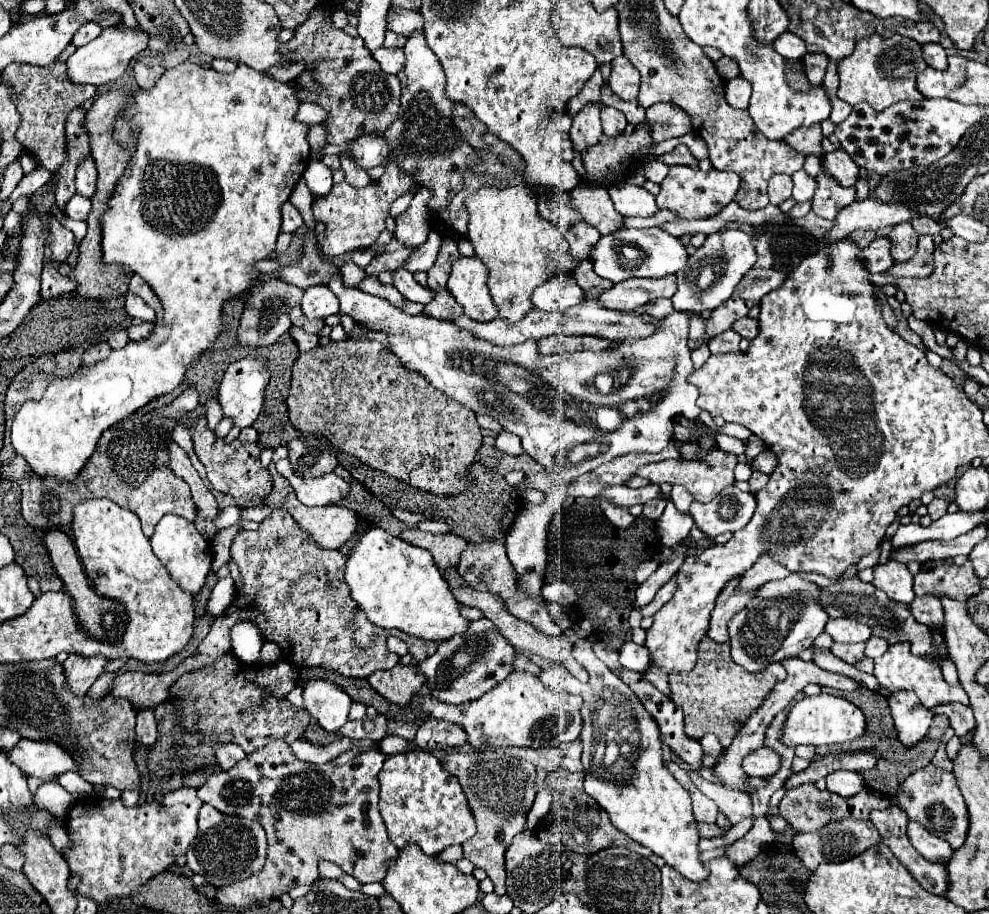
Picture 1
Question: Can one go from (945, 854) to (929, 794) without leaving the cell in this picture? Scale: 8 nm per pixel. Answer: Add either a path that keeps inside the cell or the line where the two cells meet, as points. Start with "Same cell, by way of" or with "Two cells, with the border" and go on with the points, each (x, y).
Two cells, with the border (908, 819), (920, 822), (931, 834), (934, 834), (937, 838), (940, 838), (945, 842), (948, 842), (949, 846), (951, 846), (951, 848), (954, 851)

